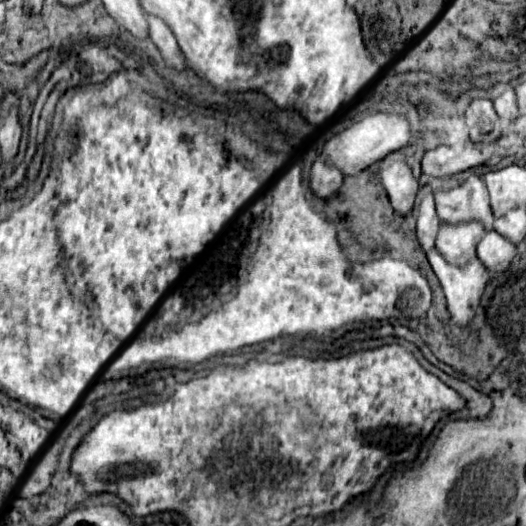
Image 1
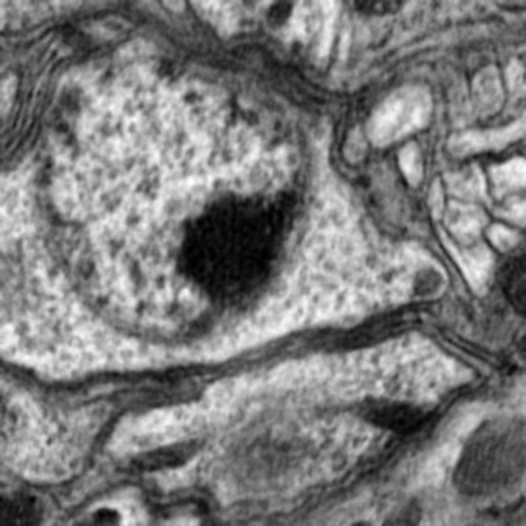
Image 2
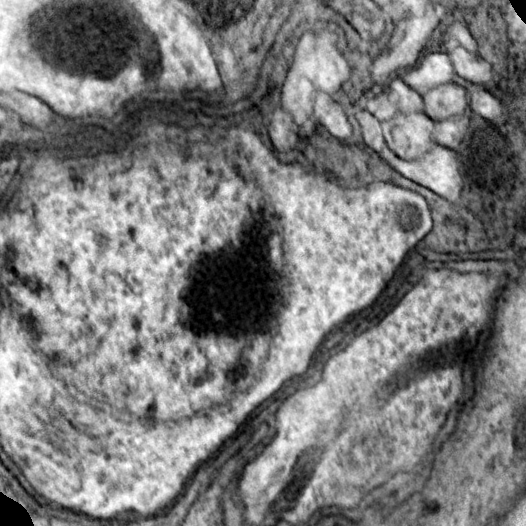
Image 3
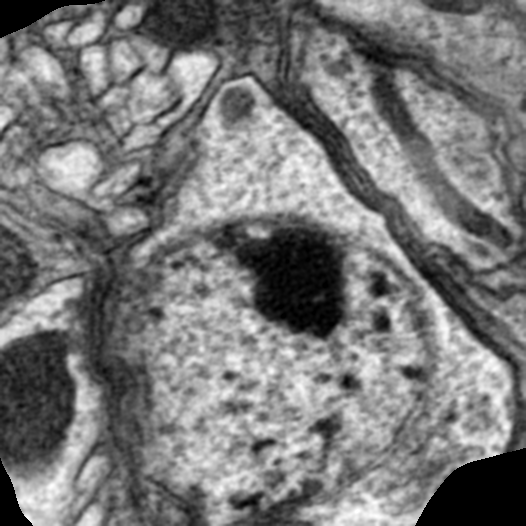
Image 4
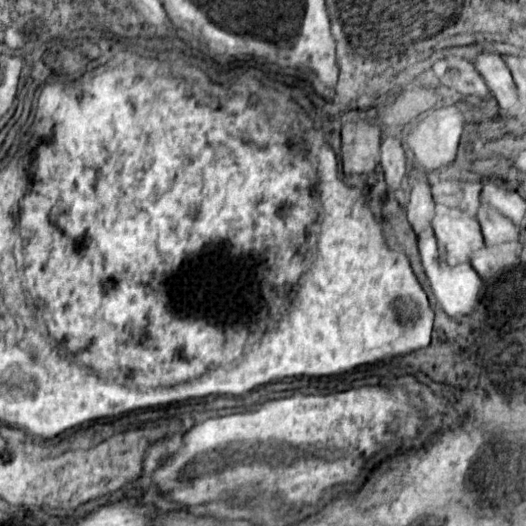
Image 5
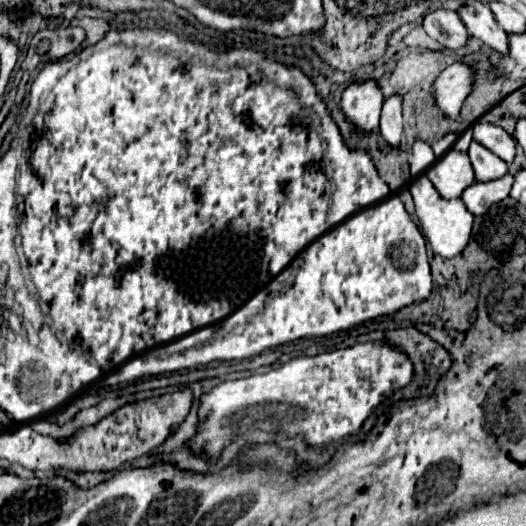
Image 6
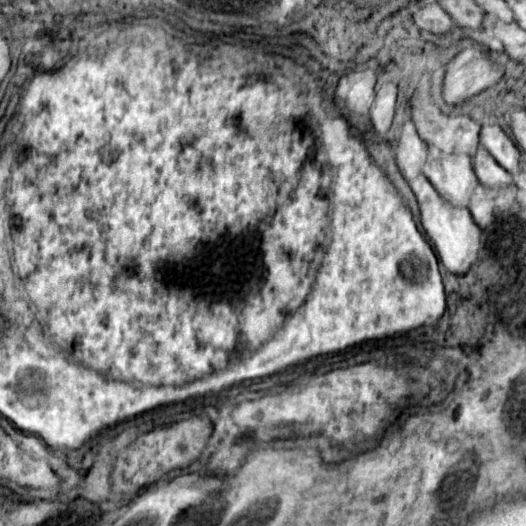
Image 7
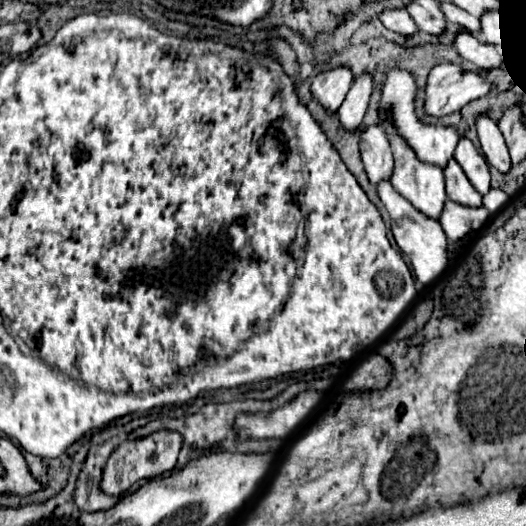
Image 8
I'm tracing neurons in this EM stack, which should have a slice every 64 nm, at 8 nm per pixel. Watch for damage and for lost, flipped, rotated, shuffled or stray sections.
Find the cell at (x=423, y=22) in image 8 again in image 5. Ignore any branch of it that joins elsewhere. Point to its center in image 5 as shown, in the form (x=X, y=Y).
(x=498, y=77)

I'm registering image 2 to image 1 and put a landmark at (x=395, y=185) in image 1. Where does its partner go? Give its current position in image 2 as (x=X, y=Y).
(x=411, y=173)

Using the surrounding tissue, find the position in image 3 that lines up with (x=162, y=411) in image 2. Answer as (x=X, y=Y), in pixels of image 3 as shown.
(x=254, y=465)

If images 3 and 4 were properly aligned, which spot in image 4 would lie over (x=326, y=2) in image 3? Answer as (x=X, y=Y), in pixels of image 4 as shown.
(x=18, y=160)

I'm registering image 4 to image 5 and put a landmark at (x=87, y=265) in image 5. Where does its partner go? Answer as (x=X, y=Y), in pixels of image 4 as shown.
(x=344, y=412)

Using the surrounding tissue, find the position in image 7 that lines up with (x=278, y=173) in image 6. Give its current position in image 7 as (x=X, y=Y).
(x=273, y=174)

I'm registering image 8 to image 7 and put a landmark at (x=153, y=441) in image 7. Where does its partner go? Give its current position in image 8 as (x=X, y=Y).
(x=126, y=450)

